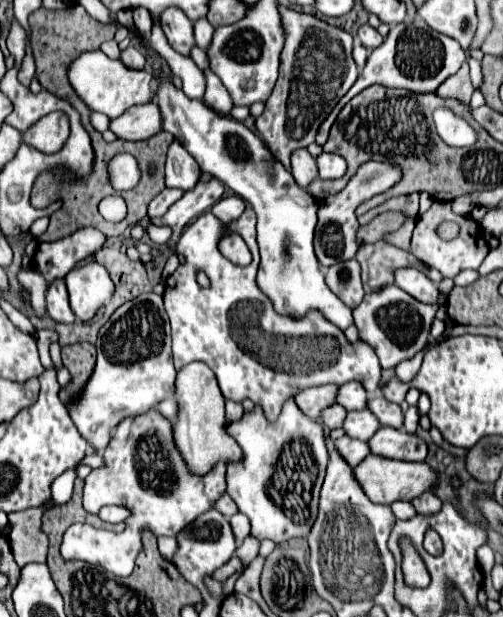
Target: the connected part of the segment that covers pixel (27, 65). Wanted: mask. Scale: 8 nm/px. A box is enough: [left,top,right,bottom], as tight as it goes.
[18,47,34,85]

